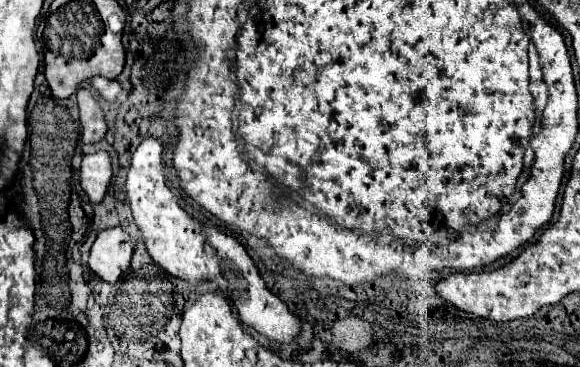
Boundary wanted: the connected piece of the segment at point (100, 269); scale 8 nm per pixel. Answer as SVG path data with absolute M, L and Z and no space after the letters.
M120 226L106 228L96 236L92 244L88 266L98 278L114 284L128 270L132 252L134 244L130 234L126 234Z

